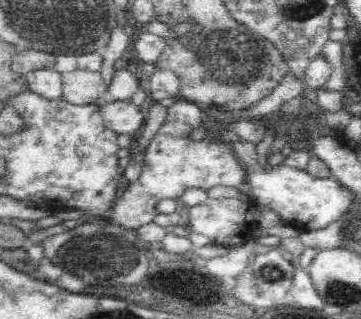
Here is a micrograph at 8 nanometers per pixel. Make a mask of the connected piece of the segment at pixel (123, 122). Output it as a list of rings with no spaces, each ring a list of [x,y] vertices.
[[[115,101],[100,107],[103,123],[111,131],[119,135],[127,135],[133,139],[143,127],[145,106],[138,106],[131,101]]]

